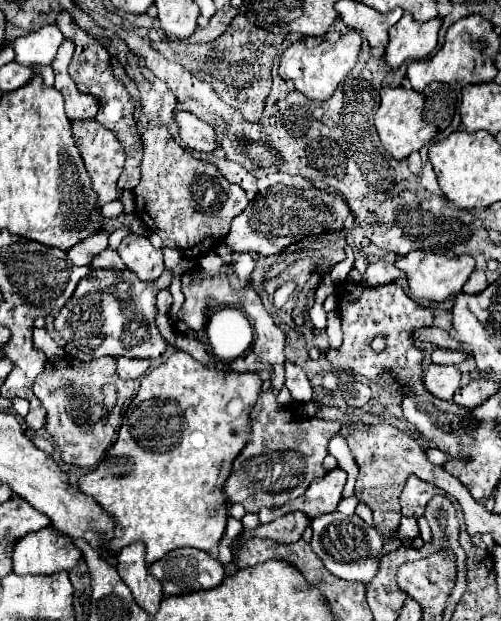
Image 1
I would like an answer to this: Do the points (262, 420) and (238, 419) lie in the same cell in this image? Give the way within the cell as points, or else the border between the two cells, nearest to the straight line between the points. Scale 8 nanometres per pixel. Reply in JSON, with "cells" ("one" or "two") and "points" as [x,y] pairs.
{"cells":"two","points":[[235,459],[248,442],[250,429],[252,428],[251,411],[254,405],[258,403],[262,391]]}

